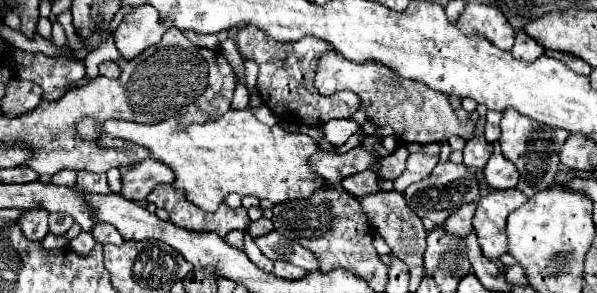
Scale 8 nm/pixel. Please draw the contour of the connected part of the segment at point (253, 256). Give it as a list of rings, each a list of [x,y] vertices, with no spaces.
[[[246,235],[246,239],[244,239],[244,251],[246,251],[248,259],[250,259],[258,269],[262,269],[262,271],[266,271],[266,273],[272,273],[272,271],[274,271],[274,263],[260,253],[260,249],[254,245],[254,239],[252,239],[250,235]]]

